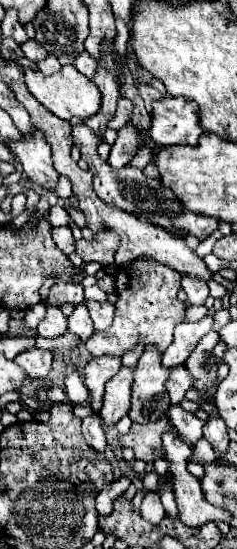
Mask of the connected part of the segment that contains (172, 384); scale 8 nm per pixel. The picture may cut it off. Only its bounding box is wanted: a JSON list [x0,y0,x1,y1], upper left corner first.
[166,365,194,403]

